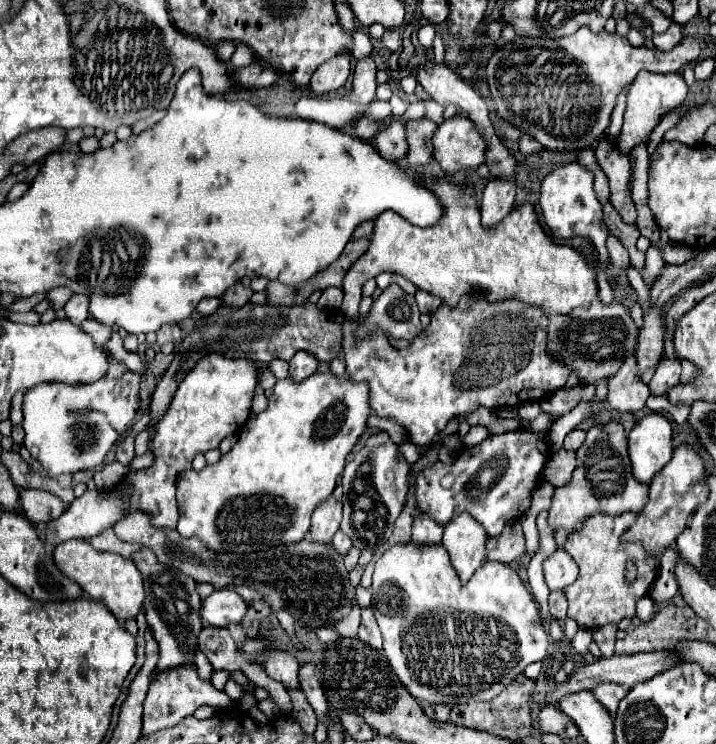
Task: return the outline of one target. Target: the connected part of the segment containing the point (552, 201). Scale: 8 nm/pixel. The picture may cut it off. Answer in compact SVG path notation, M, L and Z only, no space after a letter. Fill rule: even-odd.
M567 163L567 165L559 165L557 169L553 169L541 181L539 207L541 207L543 219L549 225L553 237L557 237L557 239L585 237L585 239L591 239L595 245L599 245L600 269L599 277L597 277L599 297L603 303L611 303L614 300L614 291L605 271L609 257L605 239L607 239L609 231L607 231L607 227L603 223L601 203L599 203L599 199L597 199L597 195L593 191L593 175L591 175L591 171L587 171L585 167L581 167L577 163Z

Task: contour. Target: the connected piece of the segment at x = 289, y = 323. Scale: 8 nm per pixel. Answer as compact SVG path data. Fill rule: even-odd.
M313 303L295 305L295 307L271 307L271 305L243 305L239 309L223 307L209 317L201 317L193 333L189 333L175 351L175 359L171 361L169 369L161 377L153 397L151 397L151 421L149 431L163 419L167 407L173 401L173 393L177 391L179 383L185 375L195 367L199 359L209 353L223 355L227 359L249 359L269 363L273 359L289 361L297 351L309 351L319 361L329 363L337 355L341 355L341 341L343 341L343 321L345 315L339 309L319 309Z

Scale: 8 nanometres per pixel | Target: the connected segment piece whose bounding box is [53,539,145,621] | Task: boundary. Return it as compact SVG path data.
M73 539L73 541L67 541L65 545L55 547L53 561L57 569L65 577L75 581L91 599L101 601L115 615L117 621L133 619L139 613L145 599L145 589L143 589L141 573L137 571L131 559L125 559L123 555L117 555L117 553L95 551L87 541Z

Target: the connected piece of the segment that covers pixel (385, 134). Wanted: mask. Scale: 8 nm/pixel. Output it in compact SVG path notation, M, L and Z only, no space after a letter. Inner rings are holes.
M391 121L383 129L379 129L377 135L375 135L375 145L377 145L377 151L385 159L399 161L401 157L405 157L407 141L405 141L405 127L403 127L403 123Z

